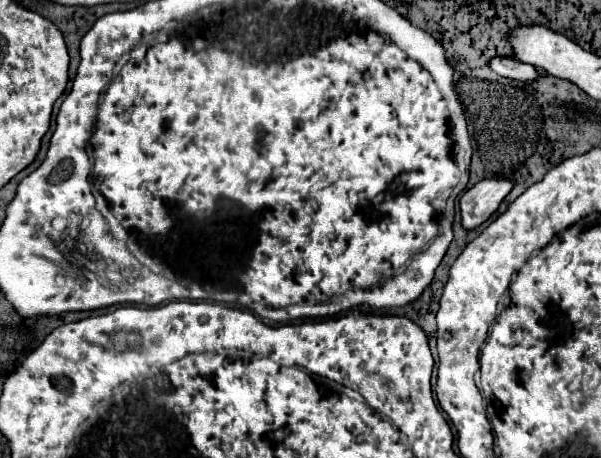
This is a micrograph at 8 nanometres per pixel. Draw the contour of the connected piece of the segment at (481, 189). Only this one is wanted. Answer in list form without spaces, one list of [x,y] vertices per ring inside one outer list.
[[[503,176],[483,178],[473,188],[469,188],[459,204],[461,204],[461,222],[465,228],[473,230],[479,224],[487,222],[503,202],[503,198],[511,192],[513,180],[507,180]]]

